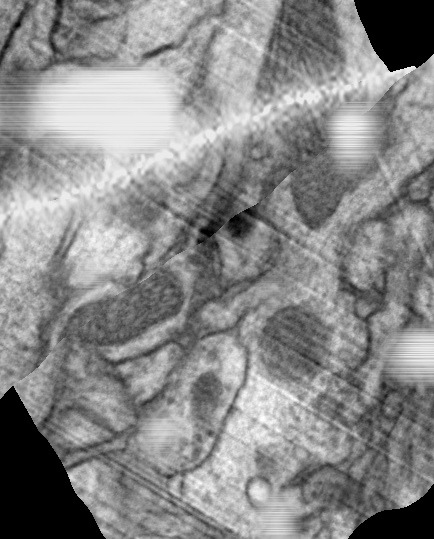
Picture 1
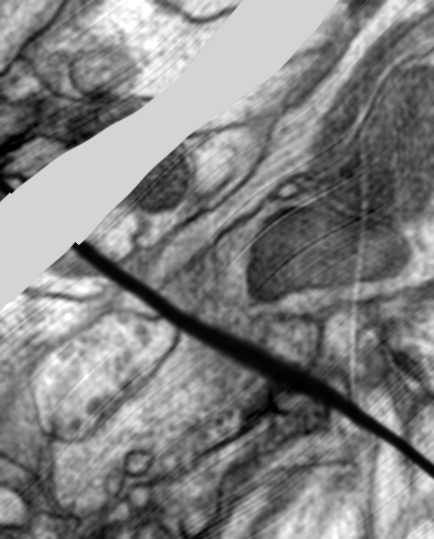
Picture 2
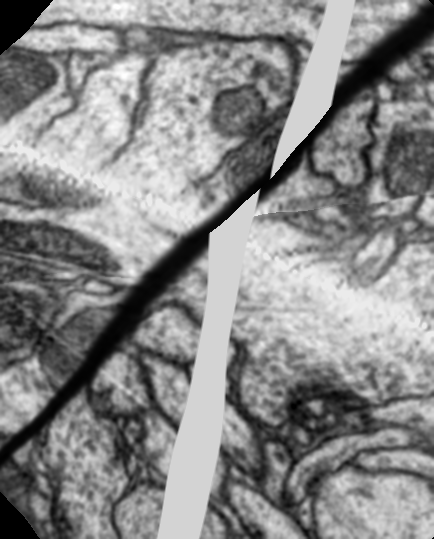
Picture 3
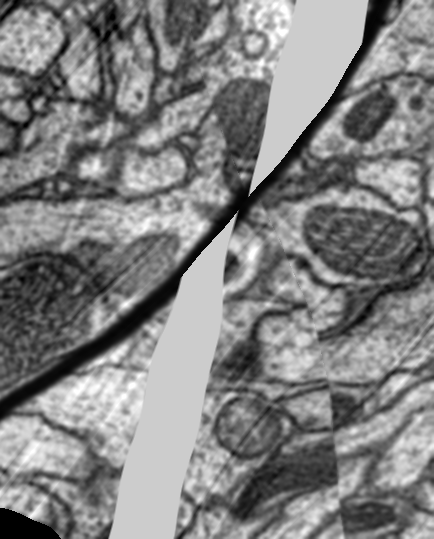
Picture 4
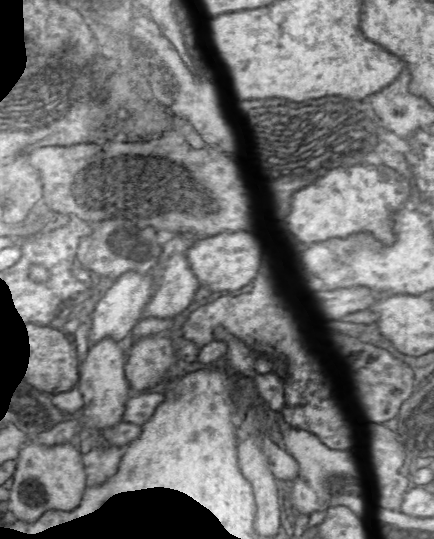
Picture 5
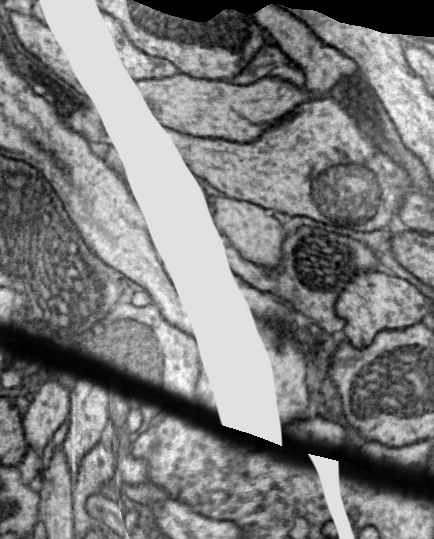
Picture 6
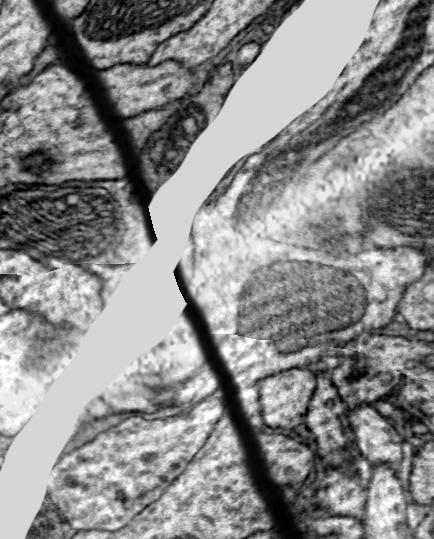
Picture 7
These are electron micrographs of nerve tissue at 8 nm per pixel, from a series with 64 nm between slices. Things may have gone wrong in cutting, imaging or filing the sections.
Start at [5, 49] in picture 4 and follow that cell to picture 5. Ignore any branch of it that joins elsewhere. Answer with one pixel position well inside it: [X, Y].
[38, 356]

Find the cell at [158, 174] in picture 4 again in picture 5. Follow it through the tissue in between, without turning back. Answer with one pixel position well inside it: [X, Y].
[224, 260]

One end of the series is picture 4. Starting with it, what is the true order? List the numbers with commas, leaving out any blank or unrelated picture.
4, 1, 6, 2, 3, 7, 5

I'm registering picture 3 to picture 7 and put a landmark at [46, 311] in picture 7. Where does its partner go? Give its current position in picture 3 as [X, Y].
[372, 131]

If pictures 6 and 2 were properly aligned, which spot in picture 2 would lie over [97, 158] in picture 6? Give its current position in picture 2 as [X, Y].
[340, 58]

